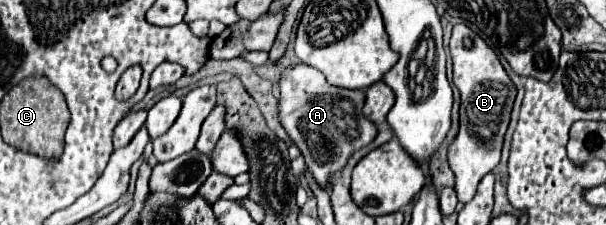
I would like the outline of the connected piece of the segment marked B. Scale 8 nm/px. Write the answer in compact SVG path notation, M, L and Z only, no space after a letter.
M454 25L450 37L450 55L454 63L454 85L460 89L460 133L450 145L448 161L456 173L456 193L460 203L470 203L476 195L478 183L500 161L502 139L510 121L510 111L516 97L516 87L506 75L498 55L486 45L486 41L466 25Z

